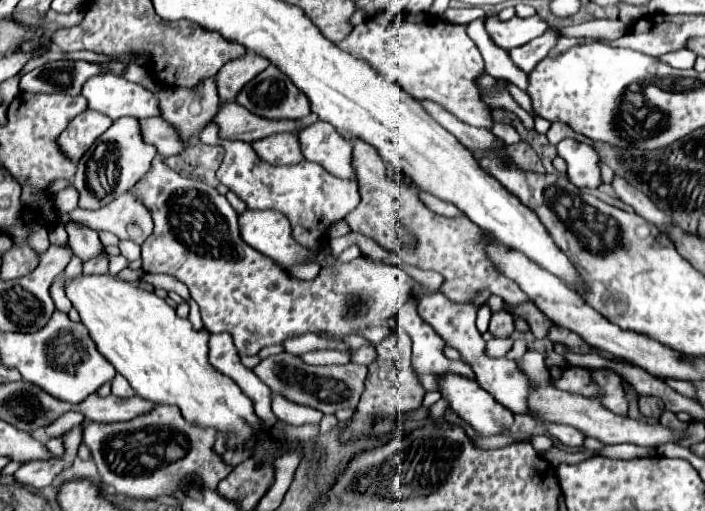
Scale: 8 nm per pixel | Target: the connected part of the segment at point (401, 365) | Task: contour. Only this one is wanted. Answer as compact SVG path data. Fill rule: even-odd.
M388 320L390 328L394 328L394 334L380 342L376 346L378 360L368 366L368 378L366 378L366 390L360 398L360 404L356 408L356 414L352 416L350 426L344 432L344 438L348 436L380 436L382 432L392 432L400 422L404 422L404 412L416 410L422 406L424 388L418 384L418 376L410 366L410 354L412 354L412 340L410 336L396 326L396 320Z

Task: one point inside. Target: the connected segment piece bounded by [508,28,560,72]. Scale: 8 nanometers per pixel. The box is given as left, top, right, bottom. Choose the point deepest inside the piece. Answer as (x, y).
(525, 57)

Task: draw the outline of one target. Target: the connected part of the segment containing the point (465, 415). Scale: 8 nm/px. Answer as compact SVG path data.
M444 374L438 382L438 392L462 420L484 436L500 434L514 422L514 414L508 408L502 408L490 392L464 376Z

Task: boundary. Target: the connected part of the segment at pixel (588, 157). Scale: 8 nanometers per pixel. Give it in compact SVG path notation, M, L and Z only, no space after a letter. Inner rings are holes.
M562 140L558 146L558 156L568 164L568 180L578 188L598 188L602 184L600 160L592 146L580 144L576 140Z

